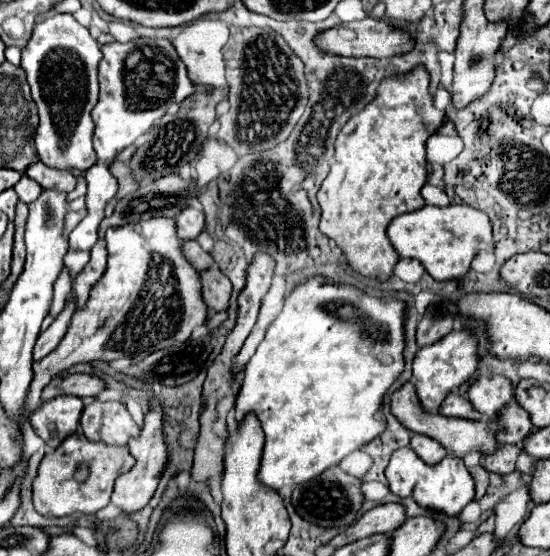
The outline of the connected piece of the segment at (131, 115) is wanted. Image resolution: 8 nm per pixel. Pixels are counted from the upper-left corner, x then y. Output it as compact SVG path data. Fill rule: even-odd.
M140 38L128 44L112 42L102 46L102 52L104 58L98 68L100 100L92 110L92 118L94 118L92 142L98 160L94 166L84 172L87 182L85 199L88 216L70 232L68 250L90 250L96 244L98 240L96 230L100 220L104 218L104 206L118 192L118 180L112 178L112 174L108 172L116 154L122 148L130 146L138 136L148 132L152 124L168 112L170 104L180 104L194 90L194 84L186 74L186 66L182 64L174 46L168 40ZM114 186L116 190L108 192L108 188Z

